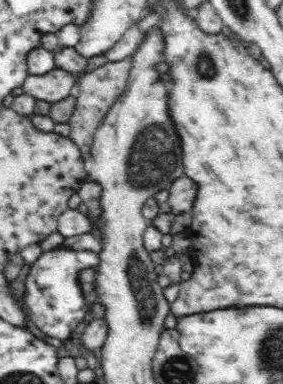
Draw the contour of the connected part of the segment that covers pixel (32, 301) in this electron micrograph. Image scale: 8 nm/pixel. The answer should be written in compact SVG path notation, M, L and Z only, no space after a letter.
M54 249L52 252L42 252L42 256L30 267L26 276L24 308L43 334L62 341L73 339L76 326L89 317L90 310L85 304L80 274L88 268L96 268L99 262L98 253Z

